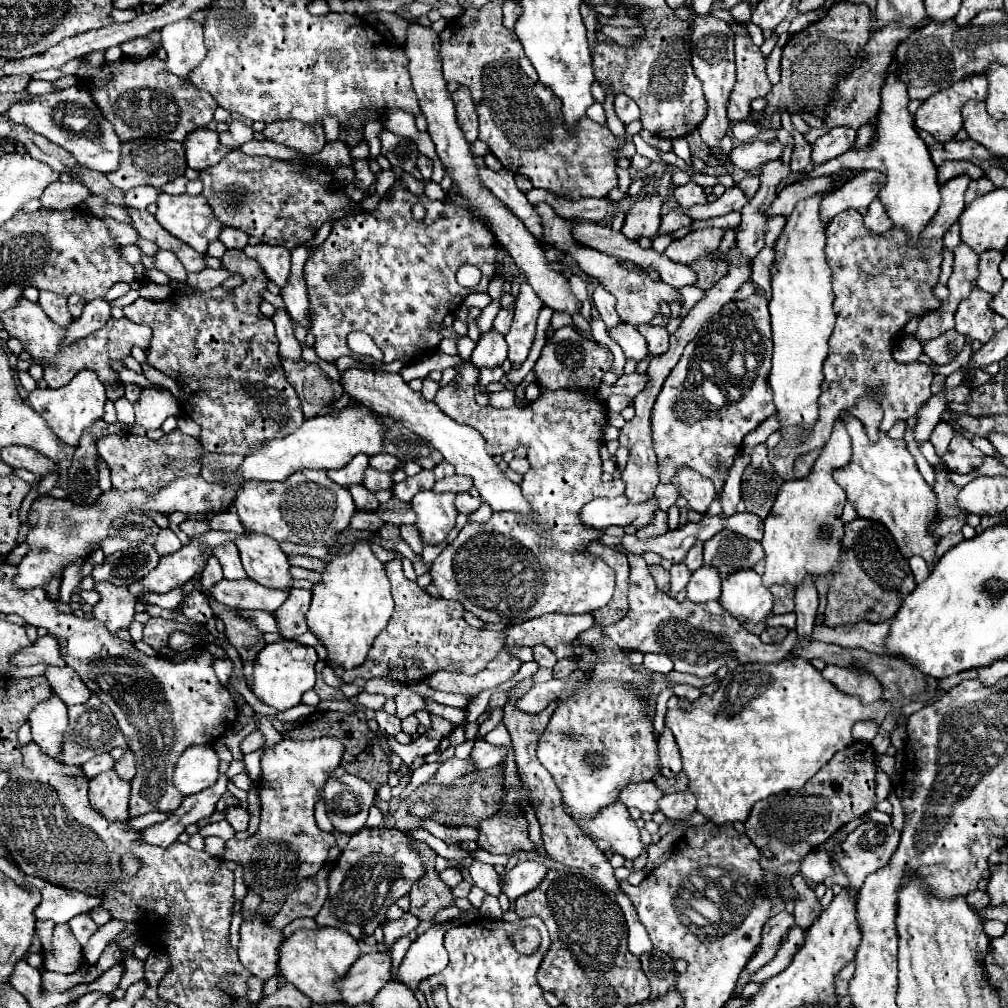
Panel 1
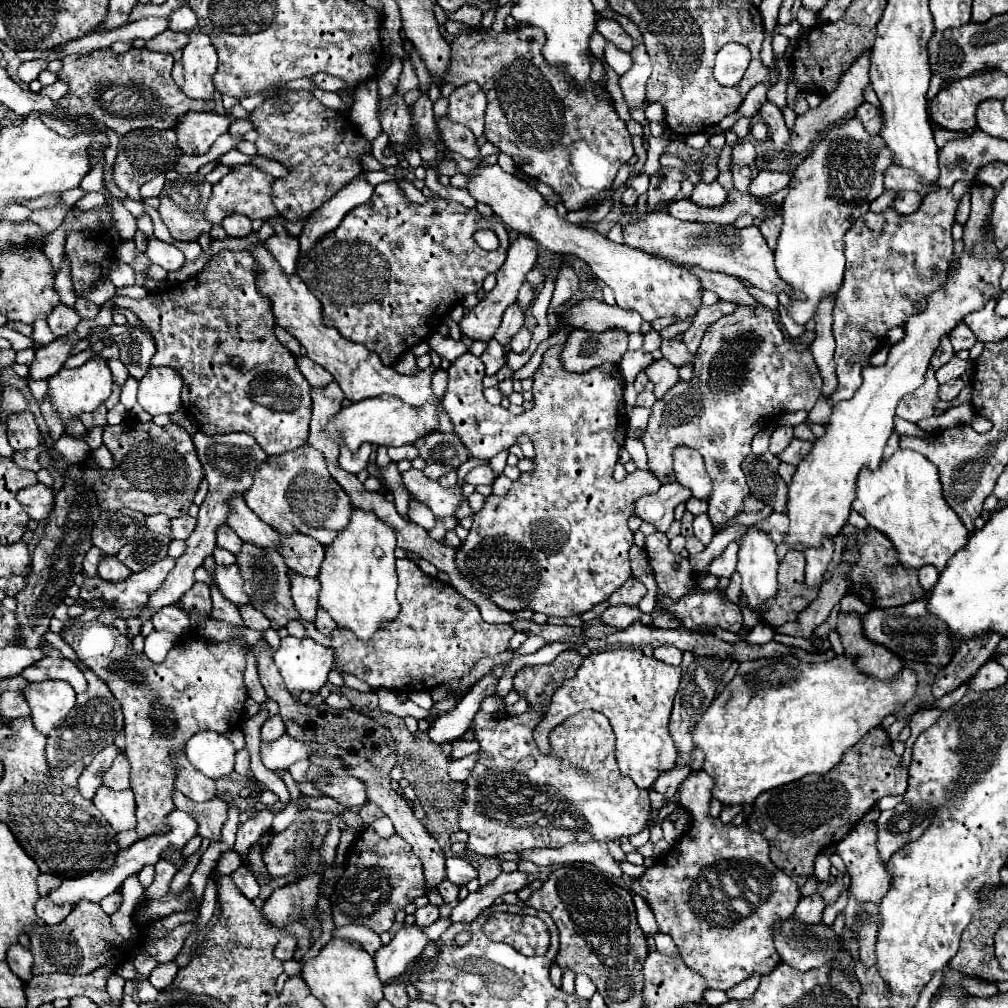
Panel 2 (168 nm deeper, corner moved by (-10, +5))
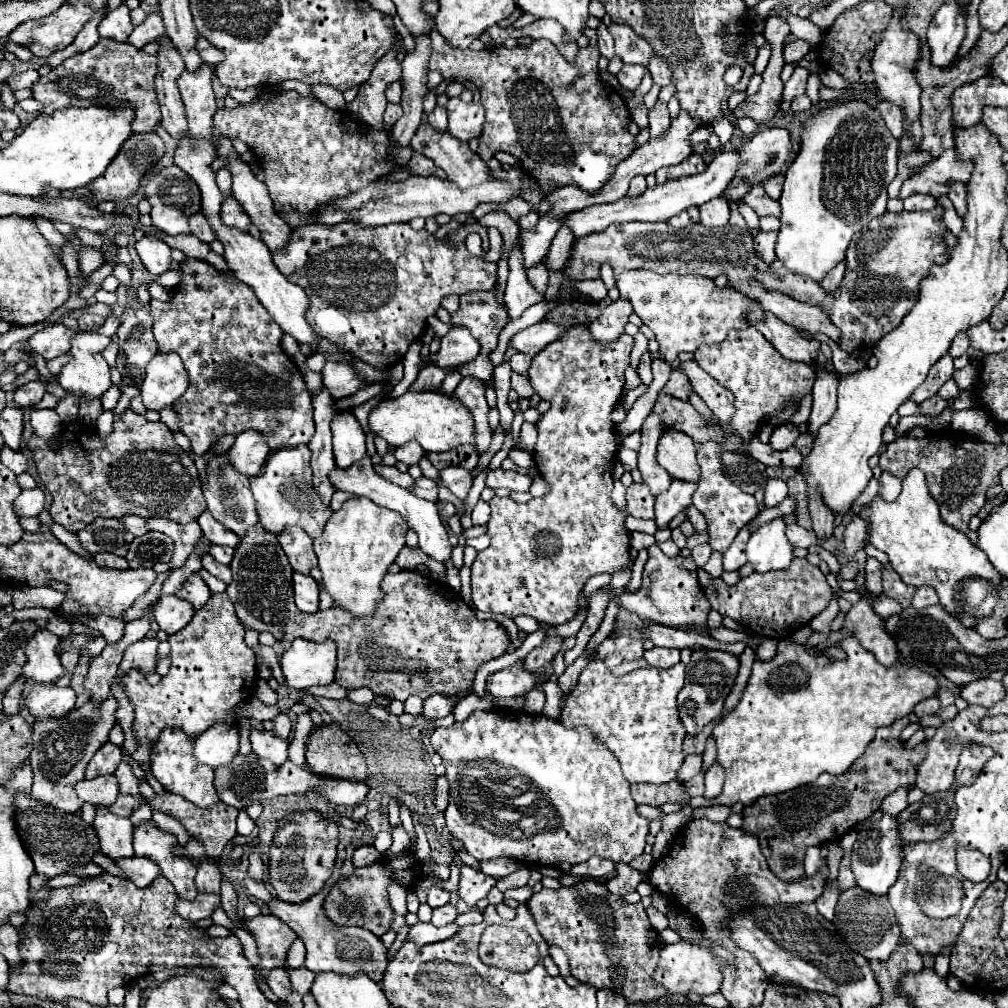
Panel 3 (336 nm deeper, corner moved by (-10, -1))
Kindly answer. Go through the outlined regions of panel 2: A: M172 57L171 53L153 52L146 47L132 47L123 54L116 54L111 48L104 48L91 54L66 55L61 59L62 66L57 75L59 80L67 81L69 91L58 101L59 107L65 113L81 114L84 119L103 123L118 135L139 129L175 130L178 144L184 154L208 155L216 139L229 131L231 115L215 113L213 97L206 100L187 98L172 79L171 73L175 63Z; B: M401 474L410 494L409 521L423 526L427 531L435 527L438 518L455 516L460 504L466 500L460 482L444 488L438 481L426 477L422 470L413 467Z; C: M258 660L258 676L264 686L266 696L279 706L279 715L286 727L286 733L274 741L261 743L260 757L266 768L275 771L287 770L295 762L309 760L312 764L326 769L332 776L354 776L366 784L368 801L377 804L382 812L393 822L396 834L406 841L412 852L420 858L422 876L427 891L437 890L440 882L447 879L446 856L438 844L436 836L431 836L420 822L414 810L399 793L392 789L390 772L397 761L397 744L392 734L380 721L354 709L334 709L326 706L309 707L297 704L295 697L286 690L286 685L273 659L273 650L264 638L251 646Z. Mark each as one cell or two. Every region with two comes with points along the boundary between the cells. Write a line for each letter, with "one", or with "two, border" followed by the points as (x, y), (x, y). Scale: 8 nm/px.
A: two, border (213, 111), (189, 111), (178, 122), (175, 129)
B: two, border (410, 496), (423, 503), (437, 518)
C: two, border (286, 733), (298, 740), (313, 740), (322, 747), (323, 750), (309, 760)

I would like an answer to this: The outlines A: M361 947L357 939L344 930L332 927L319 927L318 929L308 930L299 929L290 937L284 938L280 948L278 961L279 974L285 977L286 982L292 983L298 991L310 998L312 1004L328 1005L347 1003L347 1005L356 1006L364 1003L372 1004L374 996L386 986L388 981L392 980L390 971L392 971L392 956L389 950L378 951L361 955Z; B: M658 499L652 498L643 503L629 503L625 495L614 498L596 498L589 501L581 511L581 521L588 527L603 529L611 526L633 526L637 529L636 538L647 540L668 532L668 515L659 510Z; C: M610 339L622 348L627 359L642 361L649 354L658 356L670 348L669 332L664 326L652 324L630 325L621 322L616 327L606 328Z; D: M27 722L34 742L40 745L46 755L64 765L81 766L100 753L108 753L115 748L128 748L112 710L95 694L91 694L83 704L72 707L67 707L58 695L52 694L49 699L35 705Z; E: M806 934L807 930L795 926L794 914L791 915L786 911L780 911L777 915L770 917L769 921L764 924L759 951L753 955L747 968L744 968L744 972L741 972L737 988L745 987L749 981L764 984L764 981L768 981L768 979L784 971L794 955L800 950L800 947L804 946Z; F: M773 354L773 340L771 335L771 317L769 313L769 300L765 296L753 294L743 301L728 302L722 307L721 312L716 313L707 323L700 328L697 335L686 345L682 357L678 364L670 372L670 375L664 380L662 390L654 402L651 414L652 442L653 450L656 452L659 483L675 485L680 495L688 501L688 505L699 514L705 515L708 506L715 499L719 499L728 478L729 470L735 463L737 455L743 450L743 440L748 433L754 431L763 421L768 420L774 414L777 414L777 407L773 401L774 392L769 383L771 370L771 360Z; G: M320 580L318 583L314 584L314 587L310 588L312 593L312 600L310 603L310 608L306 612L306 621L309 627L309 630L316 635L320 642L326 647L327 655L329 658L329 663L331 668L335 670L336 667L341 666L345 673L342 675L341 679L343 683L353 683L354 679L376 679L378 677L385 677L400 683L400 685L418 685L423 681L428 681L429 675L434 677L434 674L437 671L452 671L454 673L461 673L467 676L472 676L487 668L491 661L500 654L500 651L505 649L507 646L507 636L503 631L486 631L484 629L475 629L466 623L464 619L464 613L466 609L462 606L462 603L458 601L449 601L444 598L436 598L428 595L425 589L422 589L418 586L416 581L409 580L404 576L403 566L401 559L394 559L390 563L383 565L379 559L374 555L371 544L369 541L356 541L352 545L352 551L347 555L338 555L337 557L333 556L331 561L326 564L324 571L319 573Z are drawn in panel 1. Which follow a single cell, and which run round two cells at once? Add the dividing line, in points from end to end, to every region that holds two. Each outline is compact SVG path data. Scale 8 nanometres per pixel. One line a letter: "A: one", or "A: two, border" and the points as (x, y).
A: two, border (361, 955), (351, 965), (345, 975), (335, 982), (343, 1002)
B: two, border (658, 510), (648, 524), (637, 529)
C: two, border (637, 326), (637, 330), (645, 339), (649, 353)
D: two, border (67, 707), (67, 724), (63, 730), (60, 751), (55, 757)
E: two, border (794, 926), (785, 935), (771, 959), (758, 968), (749, 977), (750, 980)
F: two, border (671, 482), (670, 479), (683, 466), (687, 465), (700, 472), (711, 482), (716, 498)
G: two, border (385, 565), (384, 570), (394, 604), (391, 616), (373, 639), (361, 664), (345, 670)

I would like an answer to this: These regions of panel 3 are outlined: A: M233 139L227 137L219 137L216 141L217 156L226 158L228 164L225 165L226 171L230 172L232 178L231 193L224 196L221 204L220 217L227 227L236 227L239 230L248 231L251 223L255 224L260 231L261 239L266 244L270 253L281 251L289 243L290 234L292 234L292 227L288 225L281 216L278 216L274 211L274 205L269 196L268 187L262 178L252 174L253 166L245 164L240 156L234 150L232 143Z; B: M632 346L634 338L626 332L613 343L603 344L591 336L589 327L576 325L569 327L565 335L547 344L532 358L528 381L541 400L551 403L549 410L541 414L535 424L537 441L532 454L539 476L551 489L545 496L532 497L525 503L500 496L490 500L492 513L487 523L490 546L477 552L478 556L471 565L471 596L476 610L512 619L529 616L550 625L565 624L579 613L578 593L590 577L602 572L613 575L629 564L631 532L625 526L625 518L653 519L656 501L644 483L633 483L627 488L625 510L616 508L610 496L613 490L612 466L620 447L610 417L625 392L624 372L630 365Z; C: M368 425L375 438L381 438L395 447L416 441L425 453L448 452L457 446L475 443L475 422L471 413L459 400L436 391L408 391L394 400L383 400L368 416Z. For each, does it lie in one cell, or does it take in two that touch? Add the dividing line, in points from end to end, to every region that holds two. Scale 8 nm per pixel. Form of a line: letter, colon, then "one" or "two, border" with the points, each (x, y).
A: two, border (230, 193), (242, 206), (251, 222)
B: one
C: one

